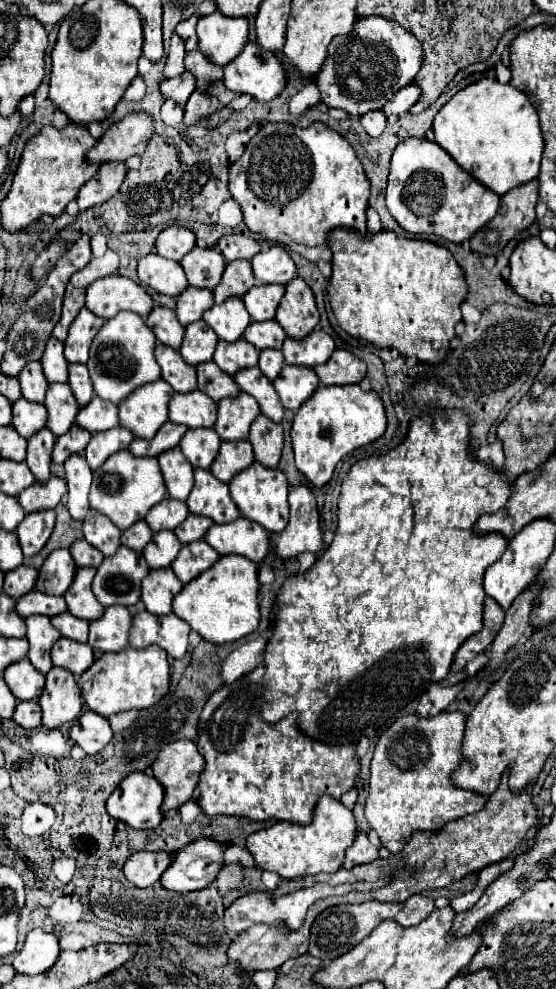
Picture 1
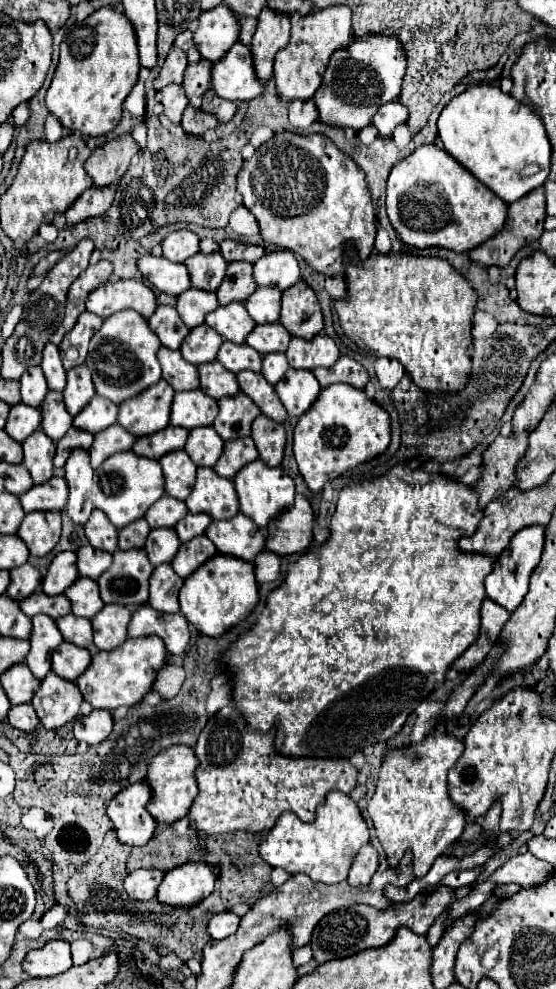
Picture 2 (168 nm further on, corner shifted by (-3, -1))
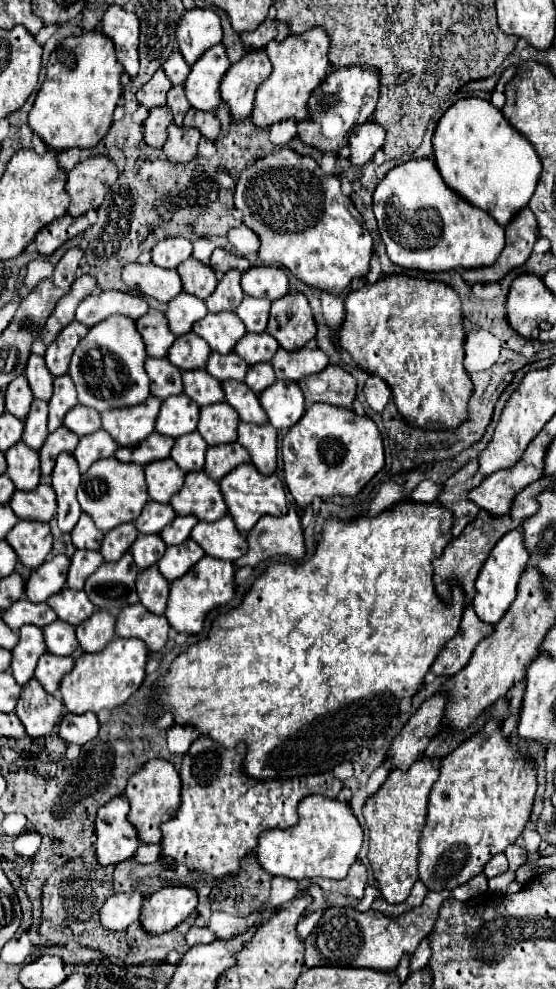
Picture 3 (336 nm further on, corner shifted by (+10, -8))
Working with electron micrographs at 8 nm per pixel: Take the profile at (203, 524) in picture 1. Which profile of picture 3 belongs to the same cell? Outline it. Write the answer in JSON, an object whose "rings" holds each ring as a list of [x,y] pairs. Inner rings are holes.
{"rings":[[[193,515],[187,517],[175,517],[173,523],[169,523],[169,527],[165,527],[165,531],[161,531],[161,537],[167,545],[181,545],[183,541],[189,539],[191,529],[195,527],[199,519]]]}

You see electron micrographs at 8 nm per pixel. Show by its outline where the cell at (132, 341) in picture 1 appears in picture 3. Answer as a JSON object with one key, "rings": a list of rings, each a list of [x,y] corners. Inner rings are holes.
{"rings":[[[113,315],[91,327],[87,337],[77,345],[69,365],[69,377],[77,387],[79,403],[93,407],[99,413],[143,403],[149,397],[149,377],[143,367],[145,359],[145,345],[133,319],[125,315]]]}

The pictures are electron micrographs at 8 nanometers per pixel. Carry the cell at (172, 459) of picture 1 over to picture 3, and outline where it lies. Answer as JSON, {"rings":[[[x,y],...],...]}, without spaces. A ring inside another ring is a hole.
{"rings":[[[167,457],[145,465],[145,479],[149,497],[159,503],[169,503],[169,499],[183,487],[185,473],[171,457]]]}

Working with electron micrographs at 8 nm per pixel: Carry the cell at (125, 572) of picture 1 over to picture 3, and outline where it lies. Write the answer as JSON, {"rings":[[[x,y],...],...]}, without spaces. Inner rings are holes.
{"rings":[[[127,551],[119,561],[103,563],[87,581],[85,593],[97,609],[117,613],[127,605],[139,601],[135,579],[139,567],[133,563],[133,555]]]}

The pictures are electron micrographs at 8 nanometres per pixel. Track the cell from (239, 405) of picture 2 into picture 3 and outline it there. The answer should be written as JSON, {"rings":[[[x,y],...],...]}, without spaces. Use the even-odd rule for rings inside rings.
{"rings":[[[215,403],[201,407],[201,419],[197,431],[207,441],[207,445],[221,445],[237,441],[239,415],[229,407],[229,403]]]}

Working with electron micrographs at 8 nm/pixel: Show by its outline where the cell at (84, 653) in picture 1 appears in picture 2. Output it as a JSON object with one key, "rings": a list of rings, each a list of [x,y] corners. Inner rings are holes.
{"rings":[[[62,642],[54,652],[52,652],[52,670],[66,678],[66,680],[76,680],[88,666],[90,666],[90,652],[86,648],[80,648],[70,642]]]}

